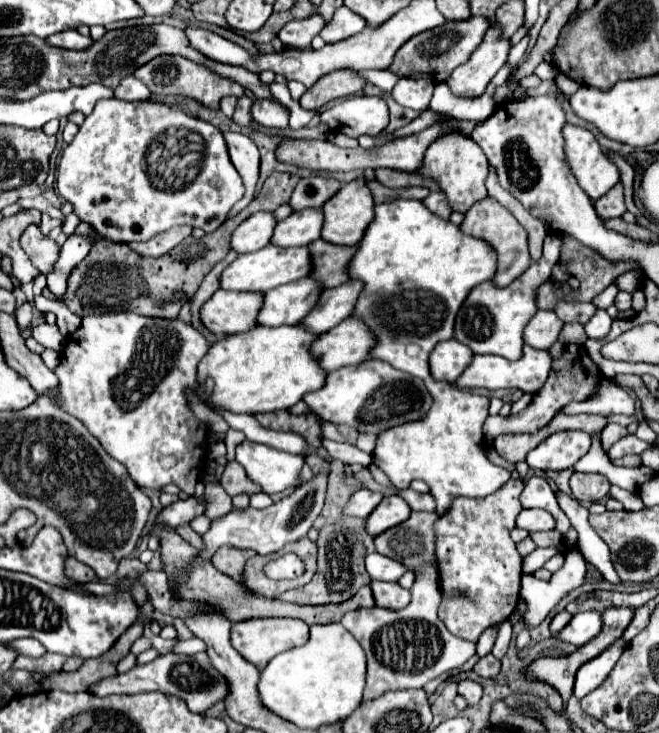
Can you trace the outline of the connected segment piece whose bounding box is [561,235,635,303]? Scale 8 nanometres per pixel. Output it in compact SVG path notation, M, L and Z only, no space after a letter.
M563 235L561 239L561 259L567 263L571 275L581 281L581 303L593 301L593 297L597 297L617 275L627 269L635 269L627 263L609 263L607 259L567 235Z

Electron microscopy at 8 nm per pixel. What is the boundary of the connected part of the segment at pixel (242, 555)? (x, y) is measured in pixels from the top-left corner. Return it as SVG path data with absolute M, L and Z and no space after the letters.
M223 547L215 553L215 557L211 559L211 563L225 573L227 577L233 577L235 581L243 583L243 565L249 557L253 557L255 551L239 551L239 549L231 549L231 547Z

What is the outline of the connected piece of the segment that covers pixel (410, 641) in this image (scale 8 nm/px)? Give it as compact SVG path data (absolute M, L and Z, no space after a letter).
M425 567L421 577L411 587L411 603L401 611L389 611L381 607L355 609L345 613L341 625L353 633L367 655L367 687L363 701L377 699L387 691L421 689L441 673L461 667L475 655L475 643L453 637L437 615L441 593L437 589L437 571Z

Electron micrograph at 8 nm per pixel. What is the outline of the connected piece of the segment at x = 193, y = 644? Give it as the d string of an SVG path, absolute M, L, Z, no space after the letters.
M197 637L177 639L175 647L171 649L171 653L177 653L177 655L195 655L199 651L205 651L205 643L201 643Z

